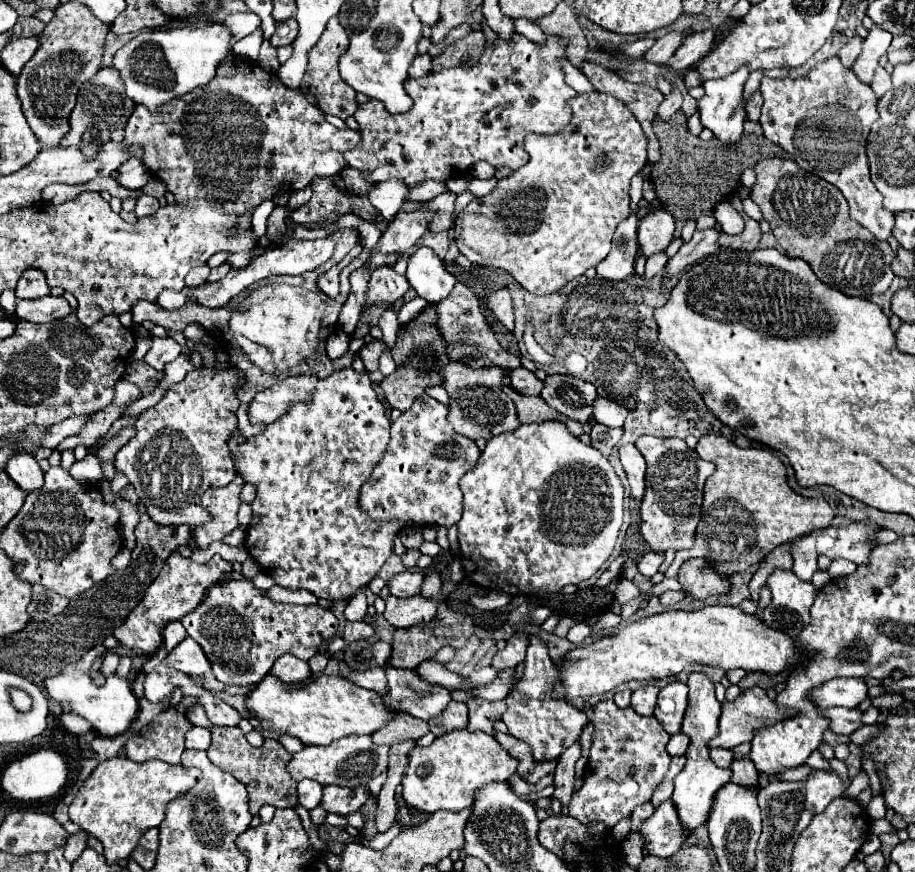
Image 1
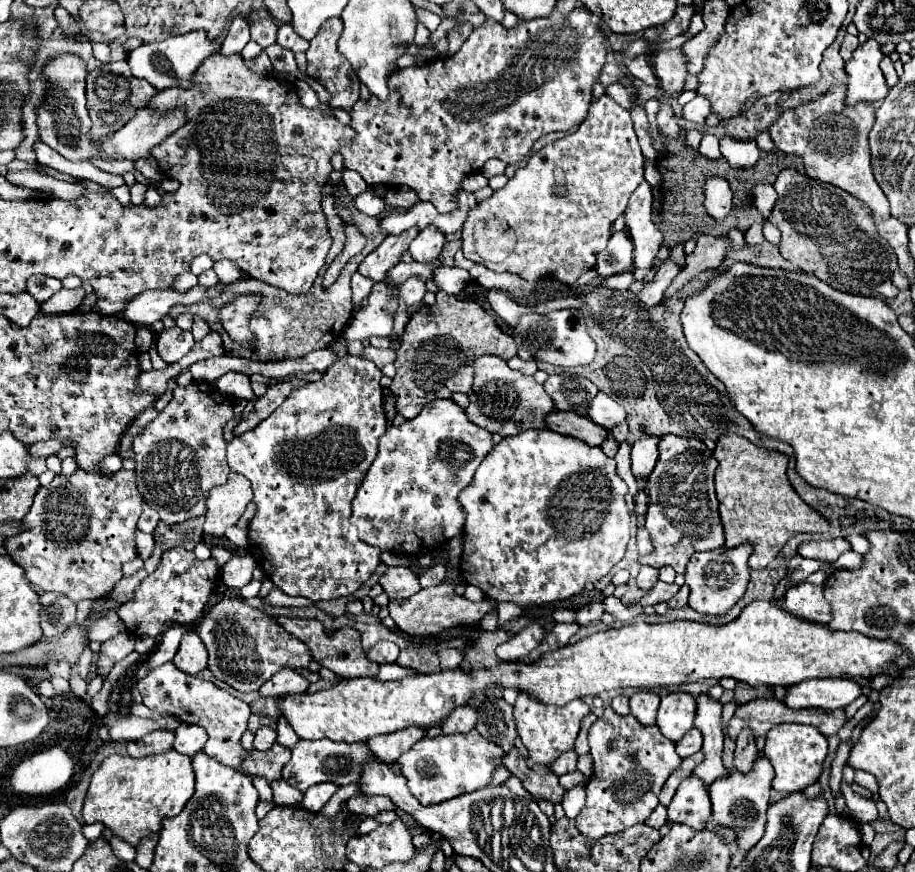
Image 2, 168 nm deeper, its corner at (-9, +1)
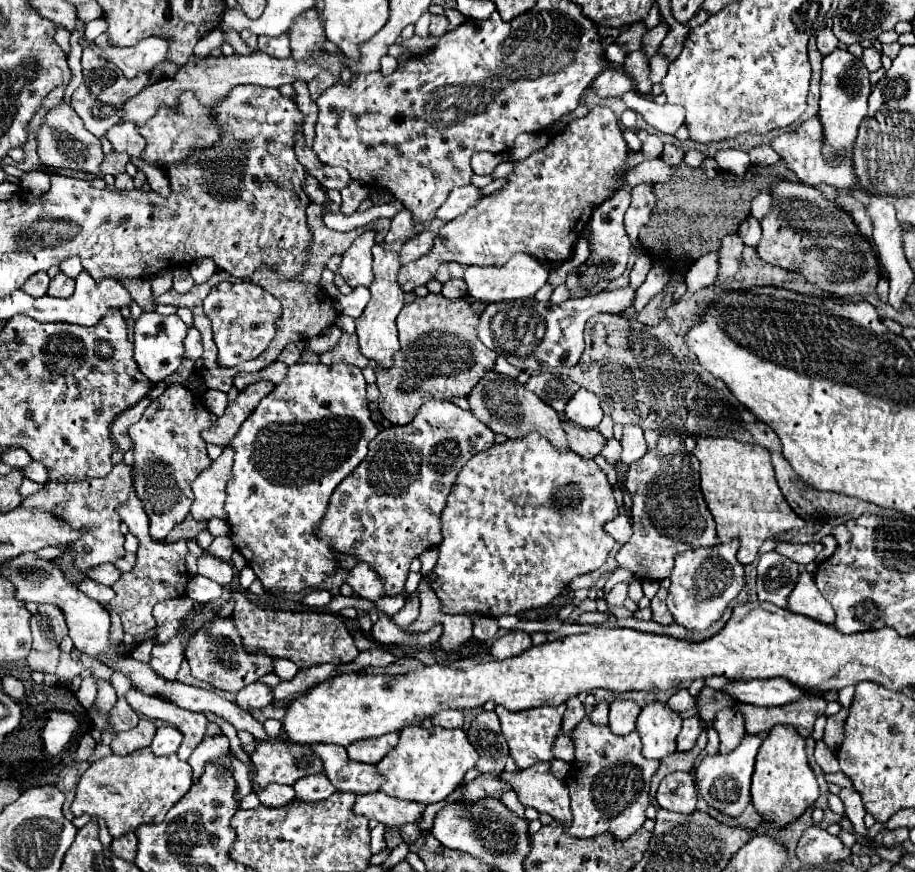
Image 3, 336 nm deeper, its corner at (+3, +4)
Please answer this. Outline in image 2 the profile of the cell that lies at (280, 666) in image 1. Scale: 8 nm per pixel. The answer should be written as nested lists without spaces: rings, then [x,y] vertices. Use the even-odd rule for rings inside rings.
[[[281,669],[271,677],[271,681],[265,681],[259,693],[263,697],[281,697],[281,695],[293,695],[293,693],[305,693],[309,687],[309,681],[297,671],[297,669]]]

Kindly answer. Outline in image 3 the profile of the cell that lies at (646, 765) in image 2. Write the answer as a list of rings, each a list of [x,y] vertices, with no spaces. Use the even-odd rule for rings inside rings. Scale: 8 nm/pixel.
[[[583,718],[579,726],[573,730],[573,736],[575,760],[567,776],[563,778],[563,782],[569,788],[573,810],[573,824],[569,834],[575,838],[595,838],[599,834],[609,832],[615,840],[627,840],[647,820],[645,808],[649,806],[649,782],[651,776],[657,772],[659,762],[641,756],[641,740],[637,732],[631,732],[629,736],[615,736],[607,726],[595,726],[587,718]]]

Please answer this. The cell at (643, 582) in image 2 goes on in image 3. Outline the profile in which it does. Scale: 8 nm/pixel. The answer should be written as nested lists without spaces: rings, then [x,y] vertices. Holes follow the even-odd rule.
[[[617,584],[617,586],[605,596],[605,602],[607,602],[609,606],[621,606],[623,600],[627,598],[627,588],[629,588],[629,584]]]

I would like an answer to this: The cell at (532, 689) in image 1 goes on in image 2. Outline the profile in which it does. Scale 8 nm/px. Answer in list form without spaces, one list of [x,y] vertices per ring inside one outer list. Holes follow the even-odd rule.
[[[527,691],[519,693],[513,707],[515,707],[513,715],[515,715],[515,721],[517,721],[517,733],[523,741],[523,745],[529,749],[529,757],[527,757],[529,765],[549,765],[561,753],[573,749],[575,737],[579,733],[579,725],[581,725],[583,717],[587,713],[591,713],[591,707],[581,699],[567,703],[567,707],[557,707],[557,705],[539,703],[535,697],[527,695]]]

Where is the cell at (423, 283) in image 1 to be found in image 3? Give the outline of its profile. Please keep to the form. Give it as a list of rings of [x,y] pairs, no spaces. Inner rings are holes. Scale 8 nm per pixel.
[[[401,210],[391,218],[391,226],[385,234],[385,242],[395,242],[395,240],[411,240],[413,234],[413,220],[409,210]]]

